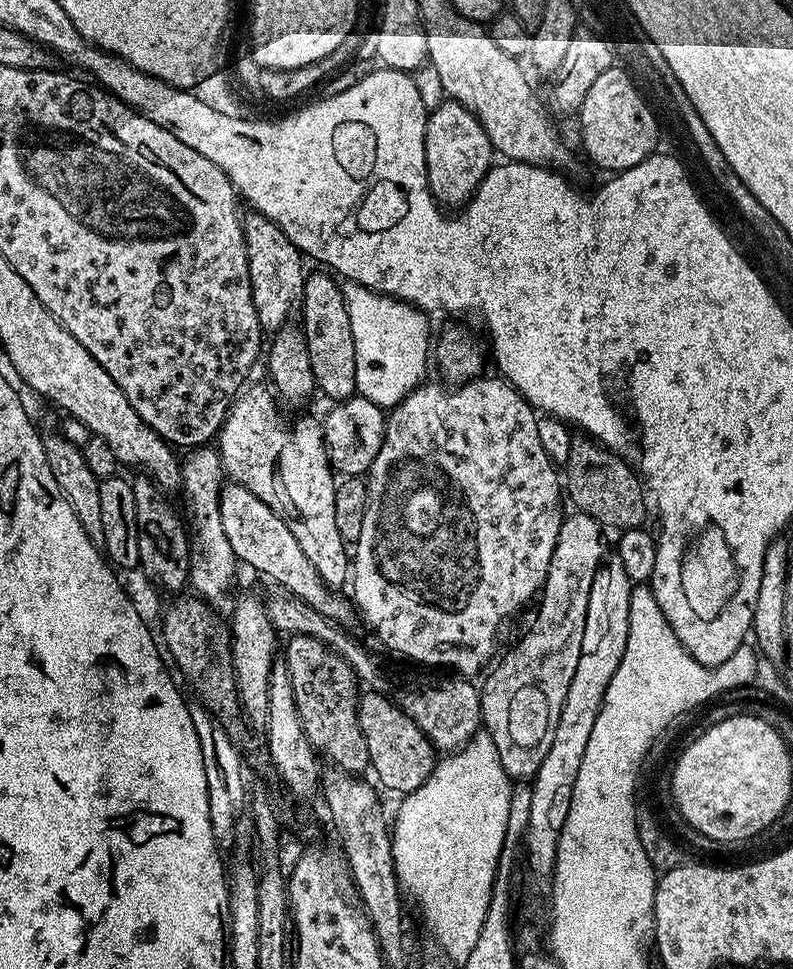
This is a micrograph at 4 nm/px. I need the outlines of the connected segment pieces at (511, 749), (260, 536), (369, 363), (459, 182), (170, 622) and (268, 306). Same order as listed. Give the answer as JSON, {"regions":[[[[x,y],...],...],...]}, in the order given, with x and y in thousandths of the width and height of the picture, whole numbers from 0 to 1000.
{"regions":[[[[723,527],[712,531],[704,547],[704,559],[694,576],[694,588],[689,601],[678,615],[681,628],[666,648],[666,653],[647,667],[631,682],[624,682],[625,690],[614,695],[615,703],[604,711],[607,724],[607,744],[618,757],[623,770],[628,770],[628,782],[647,806],[665,806],[675,801],[683,782],[699,766],[699,752],[704,750],[704,737],[709,737],[709,724],[714,724],[714,712],[719,712],[719,703],[729,687],[729,675],[734,675],[734,650],[739,650],[739,621],[744,621],[744,605],[749,605],[749,592],[763,577],[763,546],[744,530]]],[[[284,498],[277,506],[277,542],[284,548],[290,568],[304,583],[314,582],[320,589],[339,594],[348,602],[346,604],[375,614],[411,639],[429,646],[438,645],[438,640],[446,636],[445,620],[406,601],[391,576],[381,572],[381,563],[376,563],[376,555],[371,555],[366,543],[351,530],[346,530],[346,526],[340,526],[340,522],[335,522],[325,510],[315,510],[315,506],[304,499]]],[[[439,291],[433,298],[441,324],[441,341],[446,341],[450,406],[478,421],[493,423],[538,389],[535,387],[540,384],[540,376],[542,380],[541,323],[497,305],[468,301],[455,293]]],[[[561,102],[551,112],[541,115],[535,139],[535,162],[540,194],[550,209],[565,217],[589,212],[599,202],[608,184],[622,172],[623,154],[613,134],[598,117],[573,102]]],[[[242,613],[227,618],[232,617],[207,632],[207,660],[212,664],[212,673],[227,688],[228,696],[237,698],[243,712],[257,721],[253,722],[256,730],[279,740],[299,738],[300,719],[298,697],[293,693],[289,645],[284,641],[281,644],[276,640],[279,637],[257,619]]],[[[318,217],[306,224],[305,230],[315,279],[315,299],[320,308],[320,320],[325,320],[328,342],[333,345],[346,345],[356,335],[364,333],[367,326],[363,325],[371,322],[383,301],[386,268],[371,254],[371,250],[366,250],[366,246],[356,241],[352,233],[340,229],[340,225]]]]}

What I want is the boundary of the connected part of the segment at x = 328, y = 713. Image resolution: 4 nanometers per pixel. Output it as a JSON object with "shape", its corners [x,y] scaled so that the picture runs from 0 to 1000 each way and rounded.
{"shape":[[[369,655],[363,663],[356,669],[356,682],[363,688],[376,741],[390,767],[427,796],[463,798],[467,789],[462,762],[456,762],[456,753],[451,749],[451,703],[446,691],[401,658]]]}

